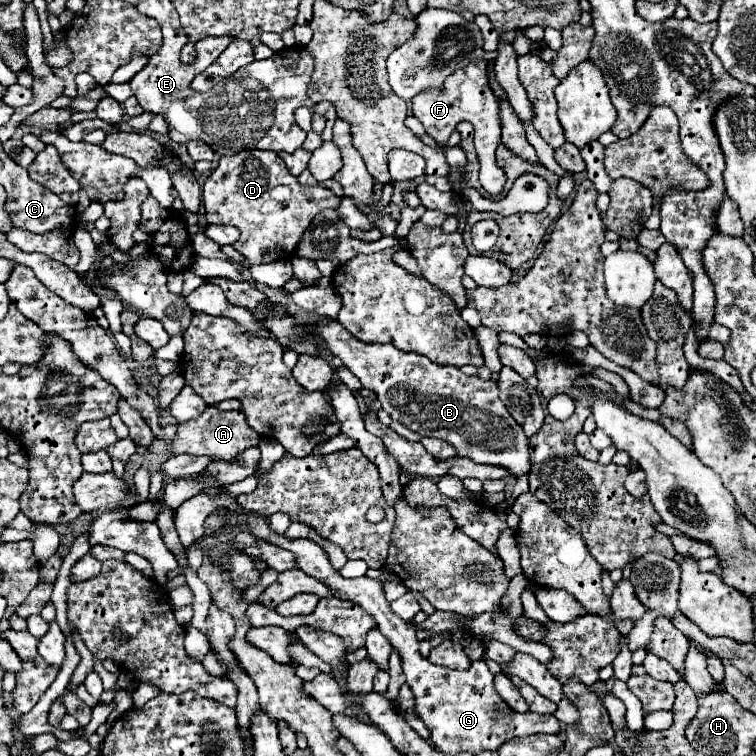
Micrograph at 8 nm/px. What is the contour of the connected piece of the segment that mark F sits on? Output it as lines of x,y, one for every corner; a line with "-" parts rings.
471,60
471,64
467,64
467,68
461,68
459,72
453,72
451,76
447,76
443,90
429,88
429,90
417,94
411,100
411,108
413,108
413,116
425,126
427,134
431,138
435,138
439,146
447,144
453,128
459,122
463,122
463,120
471,122
474,128
474,146
477,148
477,156
481,162
481,172
479,172
481,186
491,194
499,194
503,190
505,176
503,176
503,170
499,170
495,164
495,150
501,144
499,102
493,96
493,90
489,88
487,60

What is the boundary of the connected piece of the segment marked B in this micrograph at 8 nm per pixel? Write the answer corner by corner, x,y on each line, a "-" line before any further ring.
323,320
317,324
325,348
343,360
365,388
377,394
383,410
421,436
443,438
457,448
457,456
507,468
515,478
529,474
529,438
511,418
499,398
497,382
467,376
455,366
437,366
429,358
409,354
393,344
365,344
353,338
339,322

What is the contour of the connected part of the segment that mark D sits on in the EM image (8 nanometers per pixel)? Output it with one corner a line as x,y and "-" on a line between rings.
245,150
235,156
223,156
203,186
205,220
209,224
231,224
241,232
233,248
243,256
243,268
291,256
315,214
325,208
337,208
339,200
341,198
321,184
299,184
297,178
287,172
277,152
265,150

